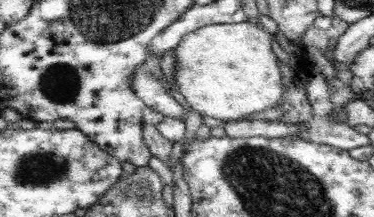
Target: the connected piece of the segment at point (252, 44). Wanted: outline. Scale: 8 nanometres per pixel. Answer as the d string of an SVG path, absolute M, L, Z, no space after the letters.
M256 23L211 24L201 26L193 32L187 32L175 46L175 85L177 91L185 97L193 110L202 116L211 116L217 120L235 121L255 112L263 112L279 106L283 98L283 75L279 59L271 49L271 37L267 30Z

